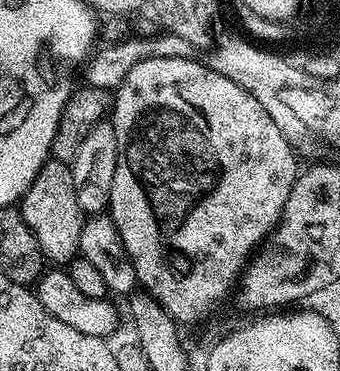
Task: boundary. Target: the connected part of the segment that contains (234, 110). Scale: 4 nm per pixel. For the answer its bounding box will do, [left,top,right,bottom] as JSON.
[108,56,298,326]

